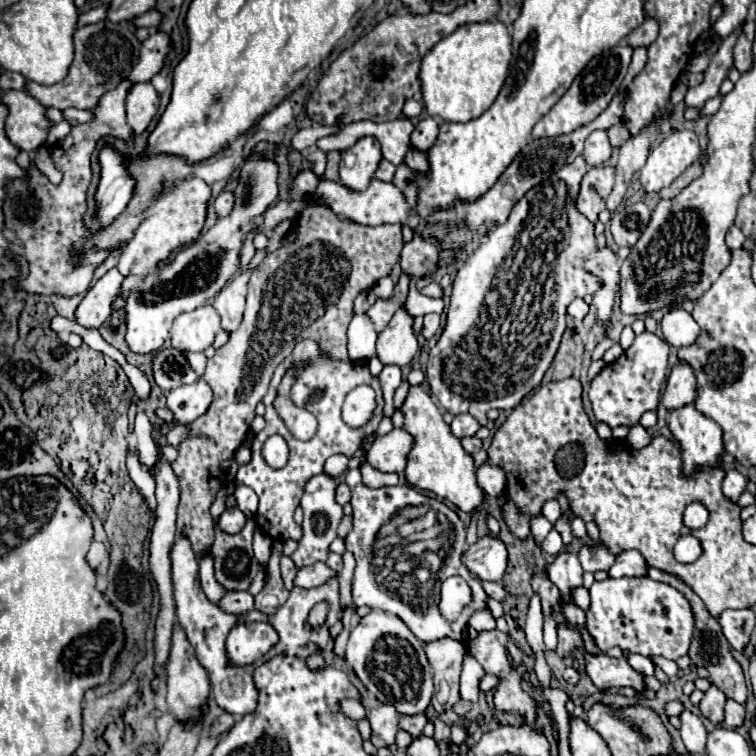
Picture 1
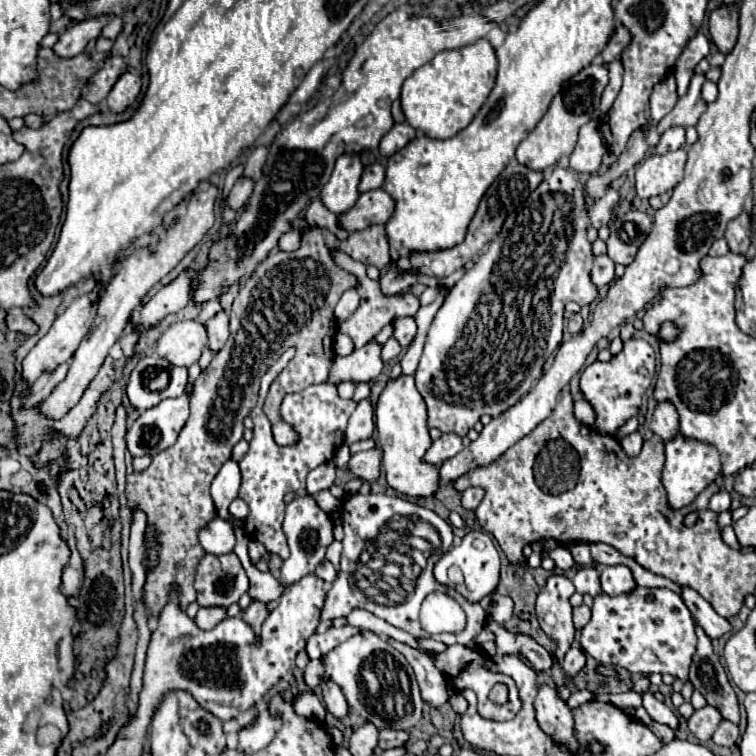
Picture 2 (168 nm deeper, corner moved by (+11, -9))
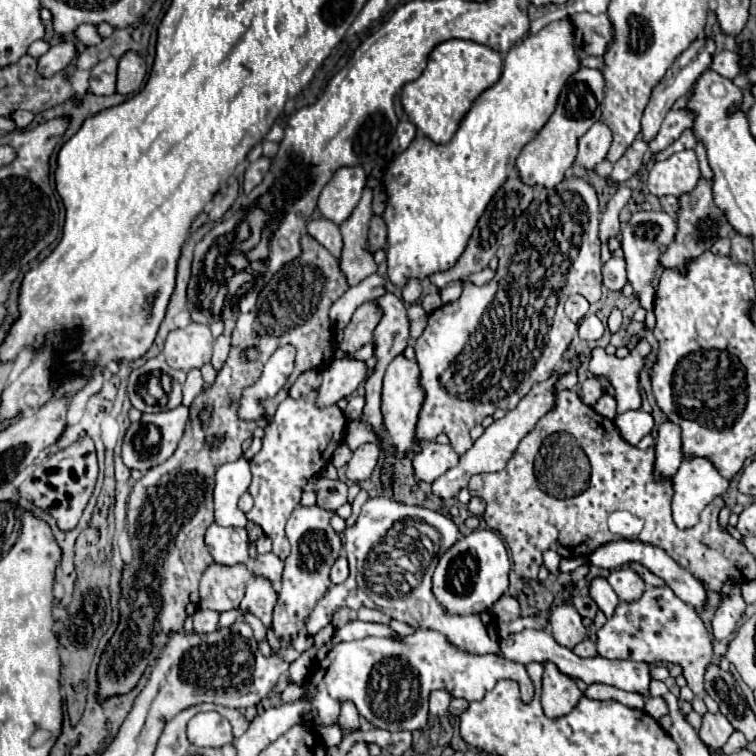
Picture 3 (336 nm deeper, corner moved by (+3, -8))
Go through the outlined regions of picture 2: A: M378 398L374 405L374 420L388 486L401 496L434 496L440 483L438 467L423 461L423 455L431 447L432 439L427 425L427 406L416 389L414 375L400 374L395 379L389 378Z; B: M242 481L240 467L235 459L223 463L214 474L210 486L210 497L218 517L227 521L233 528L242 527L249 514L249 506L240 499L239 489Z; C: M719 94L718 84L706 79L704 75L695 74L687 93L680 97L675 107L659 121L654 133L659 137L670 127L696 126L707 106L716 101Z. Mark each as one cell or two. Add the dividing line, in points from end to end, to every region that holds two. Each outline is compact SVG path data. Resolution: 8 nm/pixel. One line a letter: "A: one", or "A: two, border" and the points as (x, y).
A: one
B: two, border (238, 496), (229, 504), (228, 510), (242, 521)
C: two, border (705, 77), (700, 85), (700, 97), (706, 106)

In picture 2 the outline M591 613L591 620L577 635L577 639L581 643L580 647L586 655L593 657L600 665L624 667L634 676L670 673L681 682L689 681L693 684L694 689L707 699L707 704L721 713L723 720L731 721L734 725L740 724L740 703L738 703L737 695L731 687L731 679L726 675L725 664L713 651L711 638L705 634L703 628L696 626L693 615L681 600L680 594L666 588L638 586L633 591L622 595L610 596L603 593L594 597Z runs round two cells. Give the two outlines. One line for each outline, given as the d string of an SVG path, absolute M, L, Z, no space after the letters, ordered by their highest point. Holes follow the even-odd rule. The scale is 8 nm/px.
M638 587L623 593L610 596L605 593L594 597L591 606L591 620L578 633L577 639L586 655L590 655L597 663L605 666L617 665L630 671L632 675L647 676L650 673L670 673L681 682L689 679L690 666L697 646L696 622L686 608L678 593L666 588Z
M696 626L696 634L698 642L688 681L707 699L707 704L721 713L723 720L739 725L740 703L731 687L731 679L726 675L725 664L713 651L712 640L705 634L703 628Z

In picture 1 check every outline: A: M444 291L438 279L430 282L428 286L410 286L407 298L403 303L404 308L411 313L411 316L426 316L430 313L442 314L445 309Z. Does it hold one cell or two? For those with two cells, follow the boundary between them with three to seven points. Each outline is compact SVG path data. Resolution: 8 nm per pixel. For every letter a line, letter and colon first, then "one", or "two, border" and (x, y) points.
A: two, border (420, 286), (418, 289), (422, 293), (441, 299)

